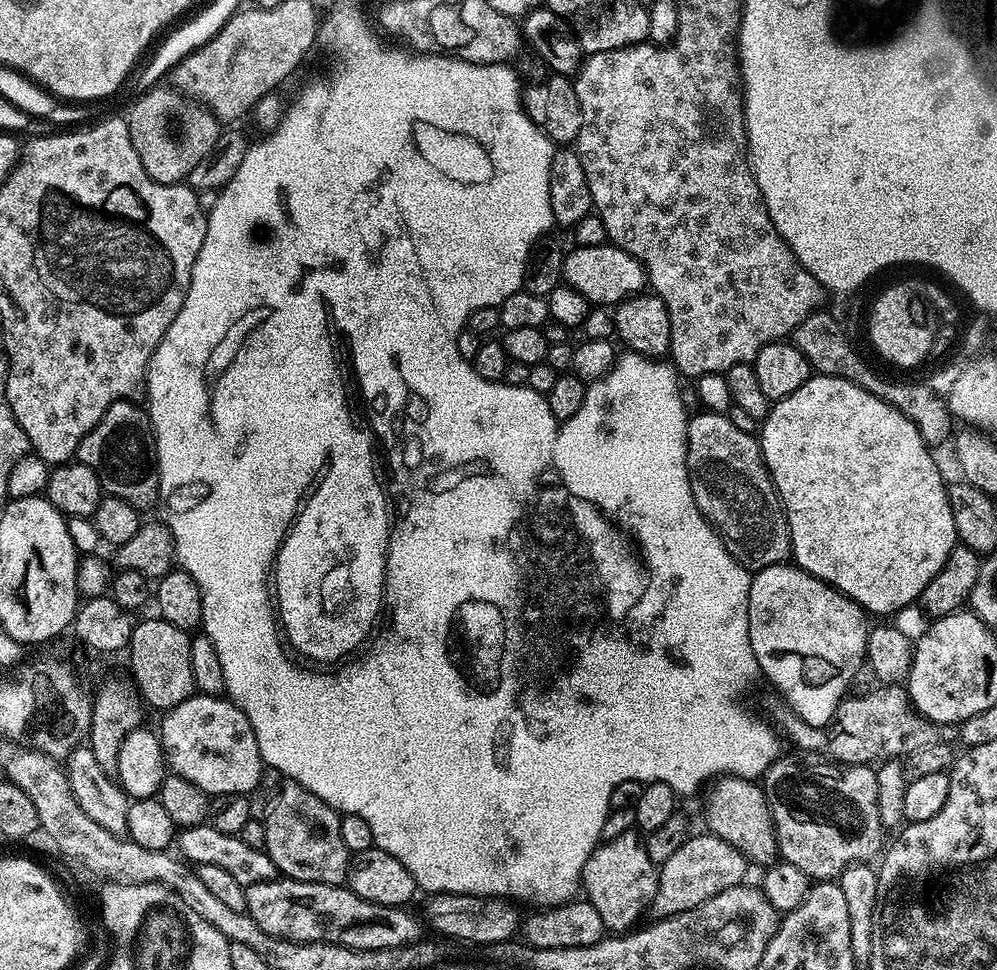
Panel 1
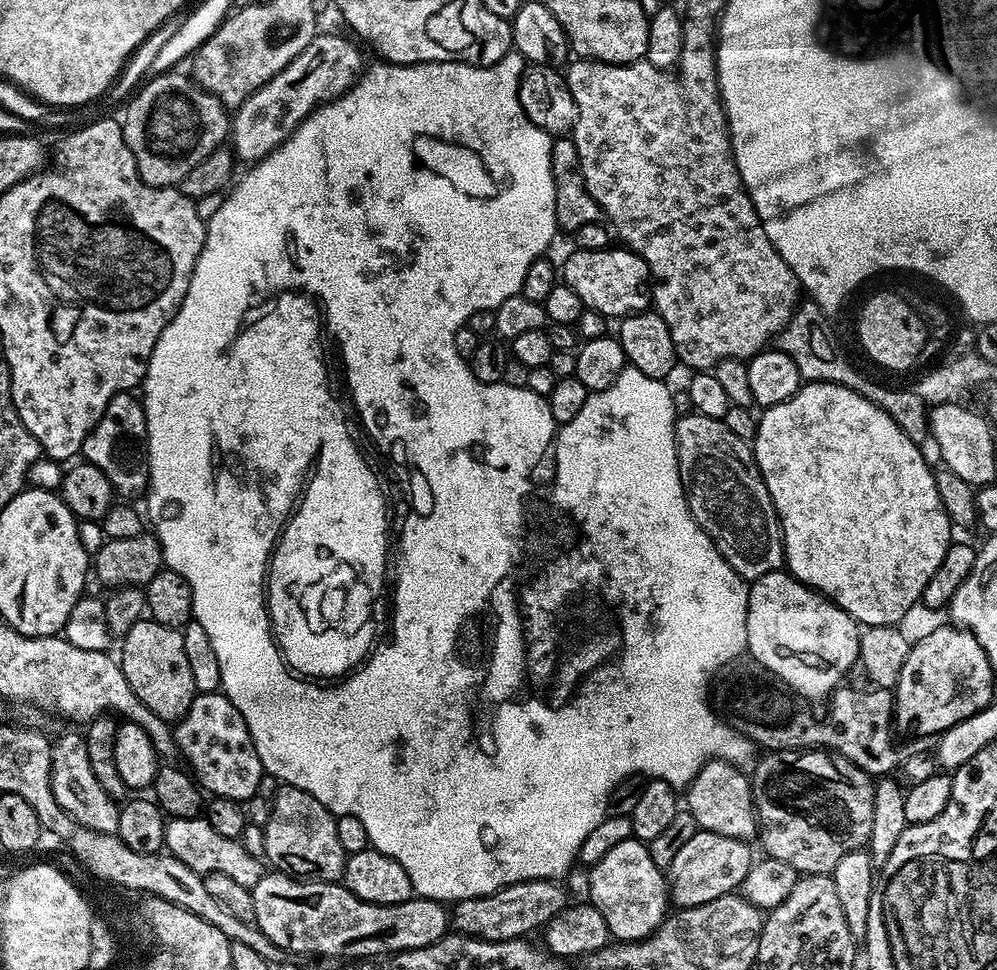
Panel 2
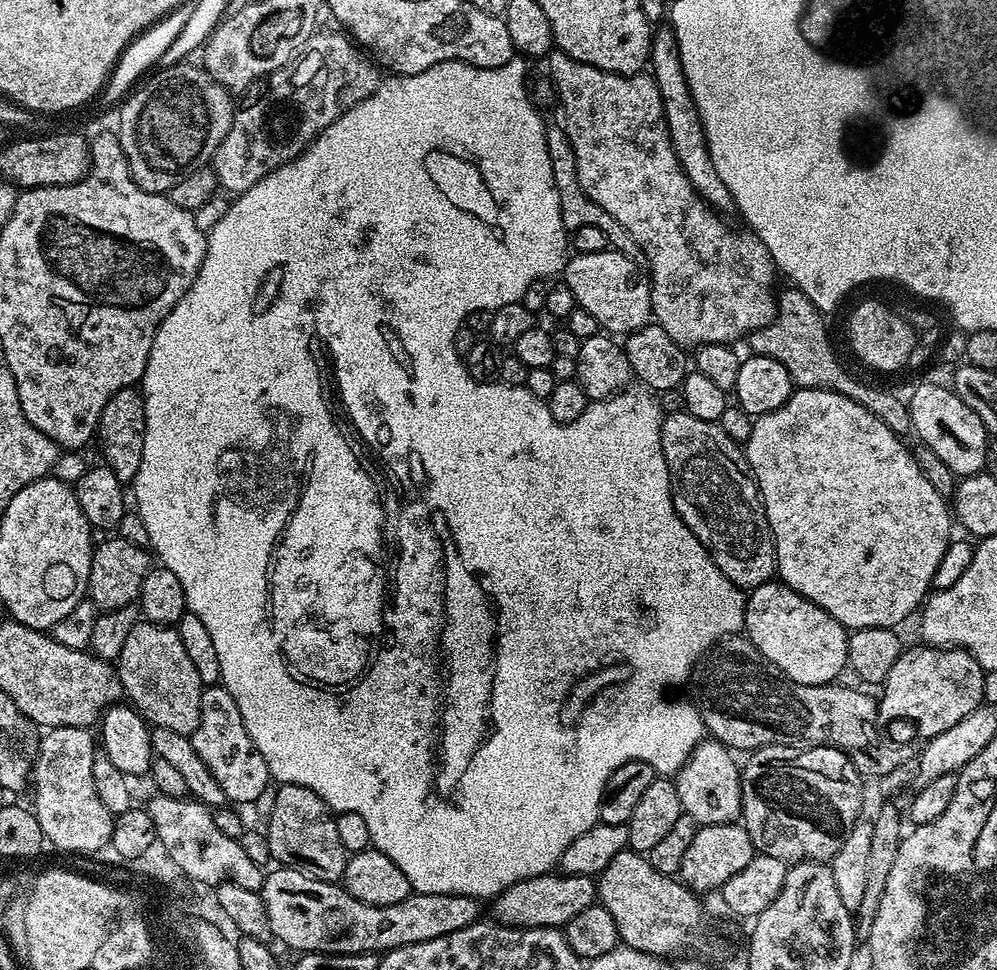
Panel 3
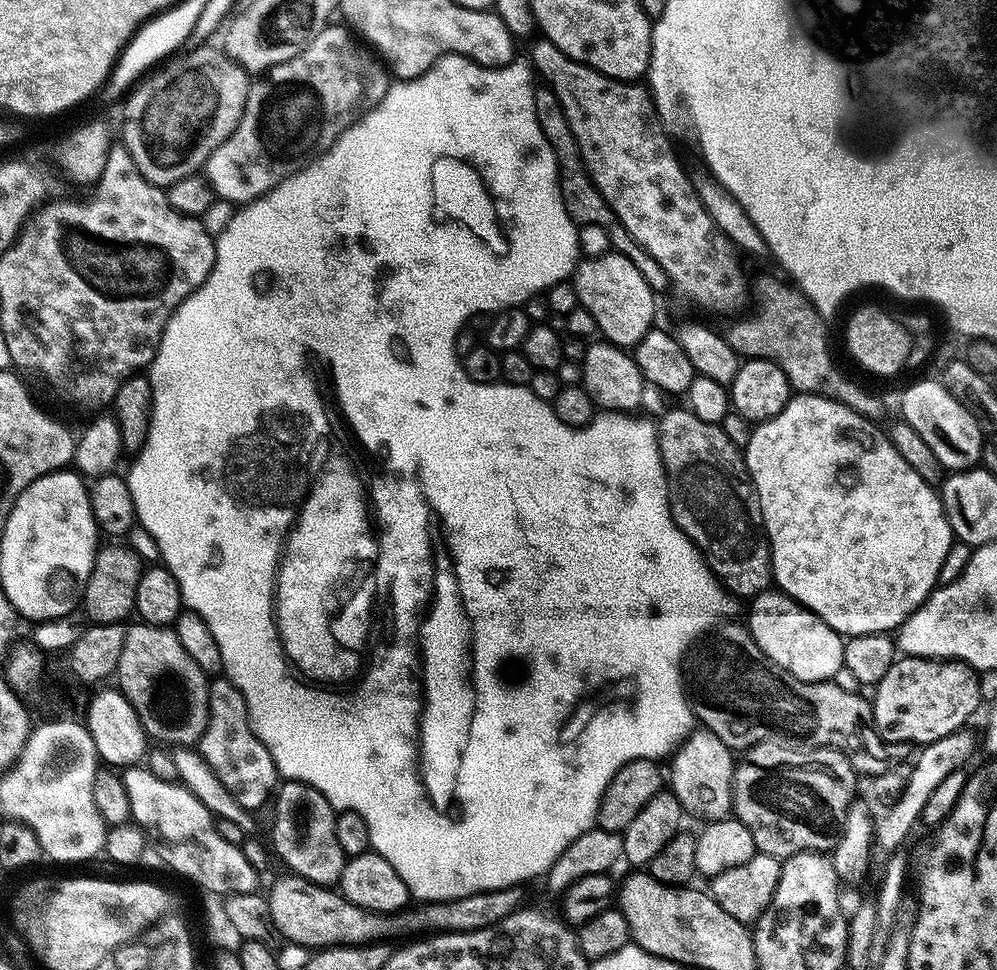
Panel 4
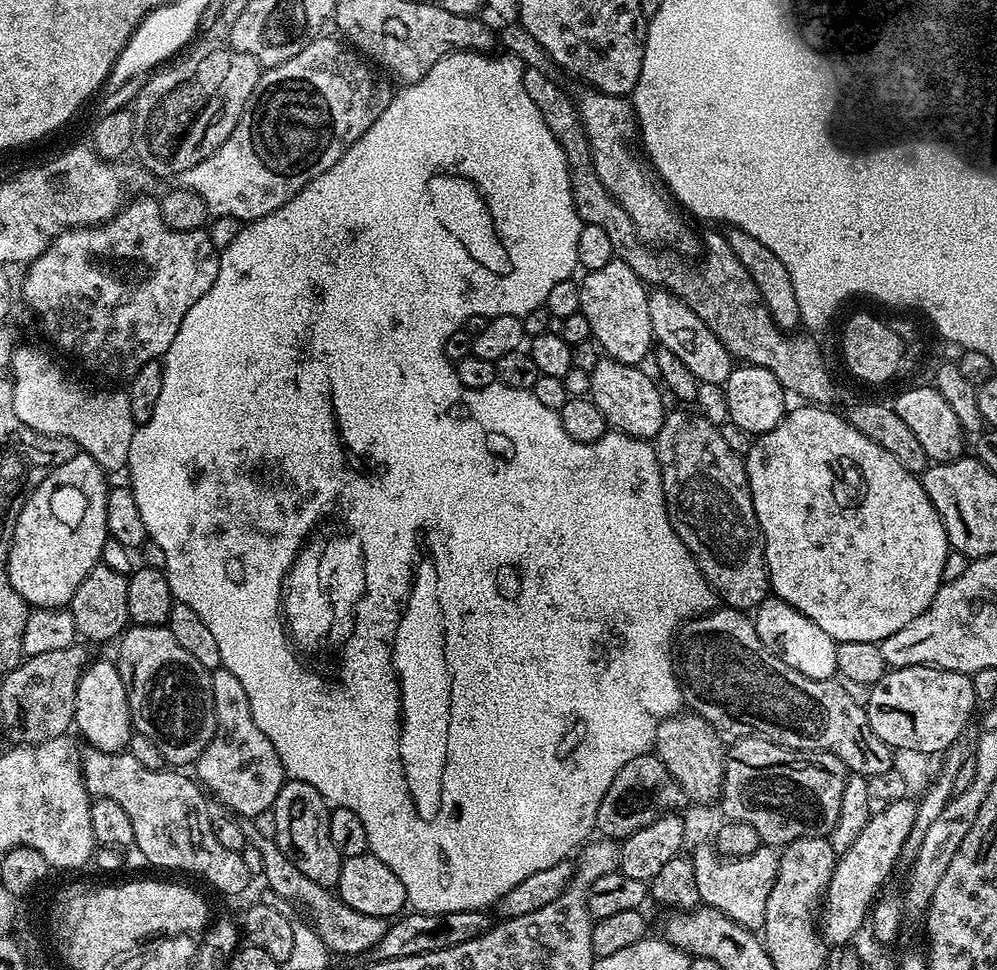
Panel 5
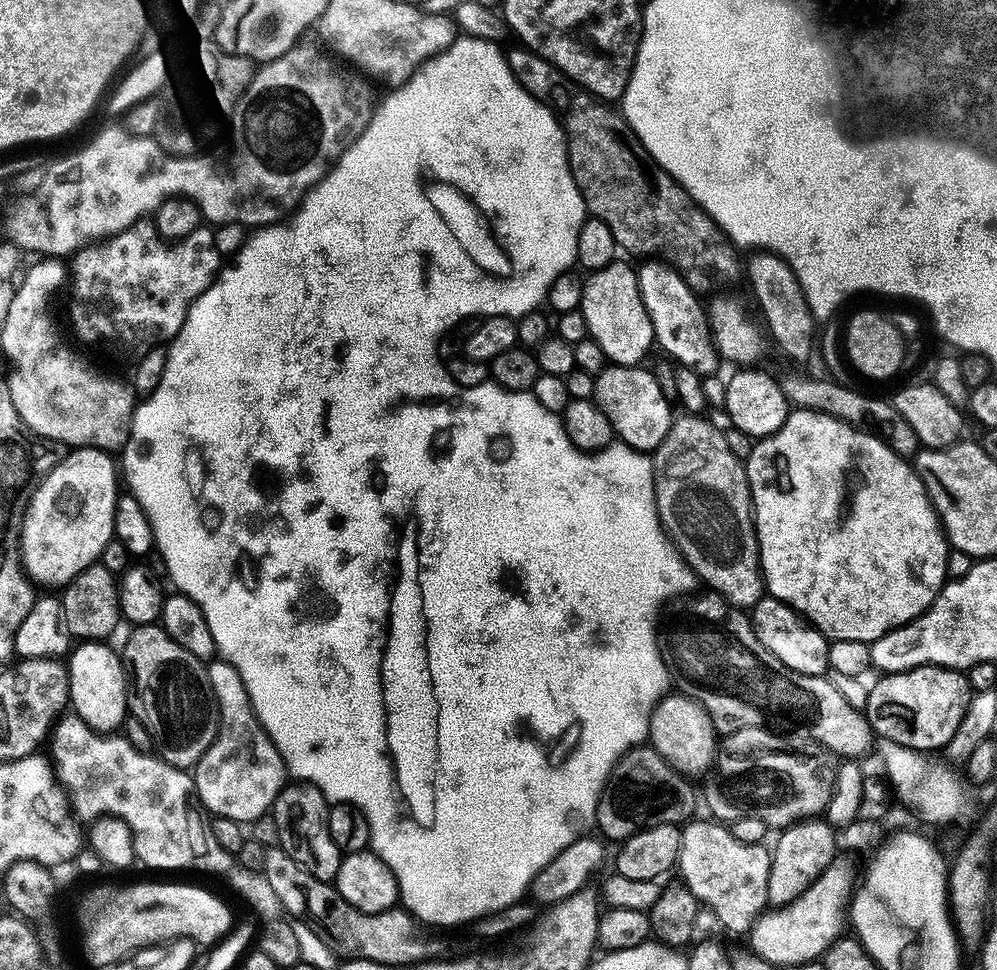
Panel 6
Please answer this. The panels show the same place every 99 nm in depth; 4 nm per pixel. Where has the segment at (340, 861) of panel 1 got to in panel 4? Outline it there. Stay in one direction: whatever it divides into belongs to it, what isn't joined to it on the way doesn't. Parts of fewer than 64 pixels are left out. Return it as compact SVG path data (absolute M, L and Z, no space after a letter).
M290 780L279 785L278 791L274 796L274 804L276 800L276 821L272 824L272 844L271 847L274 849L276 847L276 852L278 855L284 859L285 869L291 870L295 875L301 876L302 878L306 878L310 882L314 882L315 884L323 884L325 886L336 886L339 885L340 875L342 874L342 870L344 869L344 865L346 863L346 857L344 855L344 851L342 850L342 846L338 846L338 834L334 834L334 822L336 821L337 809L332 808L330 806L330 802L326 802L326 798L322 793L318 790L314 790L308 784L303 784L302 782L298 782L297 780Z

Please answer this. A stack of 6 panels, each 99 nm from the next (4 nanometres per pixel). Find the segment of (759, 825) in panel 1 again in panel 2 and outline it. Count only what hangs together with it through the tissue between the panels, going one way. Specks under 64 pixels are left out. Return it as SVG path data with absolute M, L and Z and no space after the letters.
M710 760L698 770L698 774L686 789L686 795L688 795L686 810L690 814L694 814L697 829L746 841L751 841L757 835L758 825L756 807L752 801L752 781L745 773L743 776L740 771L741 769L737 765L727 764L724 760Z

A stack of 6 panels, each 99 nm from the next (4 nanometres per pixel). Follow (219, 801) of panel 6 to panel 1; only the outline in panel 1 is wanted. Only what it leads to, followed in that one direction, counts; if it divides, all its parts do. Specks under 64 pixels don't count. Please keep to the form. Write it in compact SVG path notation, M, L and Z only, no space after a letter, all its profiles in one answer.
M193 694L189 700L184 700L178 706L167 709L163 713L164 721L158 727L160 744L164 748L164 759L167 767L175 775L194 782L202 791L214 796L235 796L237 794L252 794L260 784L260 775L264 772L266 761L258 746L258 738L250 726L250 718L231 699L224 696L205 696Z

